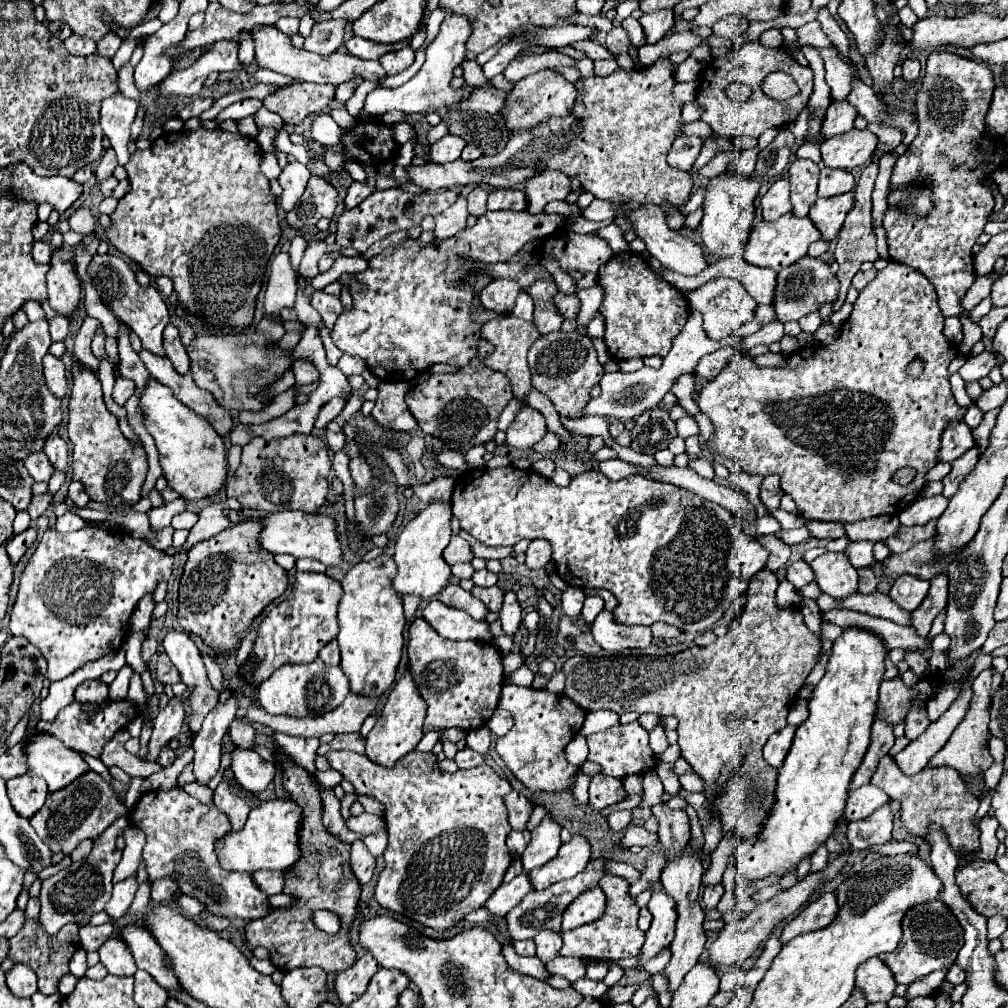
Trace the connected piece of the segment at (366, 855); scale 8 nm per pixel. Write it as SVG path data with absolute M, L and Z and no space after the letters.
M354 841L350 851L350 867L362 885L370 881L374 865L376 865L376 859L370 855L368 847L362 841Z

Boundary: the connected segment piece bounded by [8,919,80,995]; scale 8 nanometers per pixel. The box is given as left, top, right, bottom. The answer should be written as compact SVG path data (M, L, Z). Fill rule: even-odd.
M26 919L24 927L10 939L8 957L12 957L16 963L24 963L24 965L32 967L34 973L38 975L38 991L44 995L54 995L54 993L58 993L58 979L68 973L68 961L70 961L72 949L76 949L76 945L80 945L76 923L64 925L58 931L58 935L50 937L48 933L44 933L44 929L40 929L40 923L36 919Z

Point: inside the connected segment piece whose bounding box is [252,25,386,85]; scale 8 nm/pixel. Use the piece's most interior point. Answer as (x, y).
(273, 50)

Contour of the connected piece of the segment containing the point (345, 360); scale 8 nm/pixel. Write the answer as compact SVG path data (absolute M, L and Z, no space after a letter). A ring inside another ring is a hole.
M342 355L340 361L338 361L338 369L350 377L350 375L360 375L364 369L366 369L366 363L364 359L360 357L354 357L354 355Z

